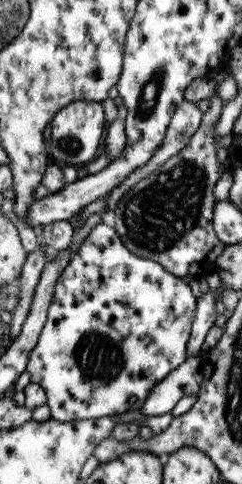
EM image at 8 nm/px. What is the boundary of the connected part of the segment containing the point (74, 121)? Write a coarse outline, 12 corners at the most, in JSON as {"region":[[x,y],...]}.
{"region":[[75,101],[50,123],[50,163],[97,157],[107,125],[101,102]]}

